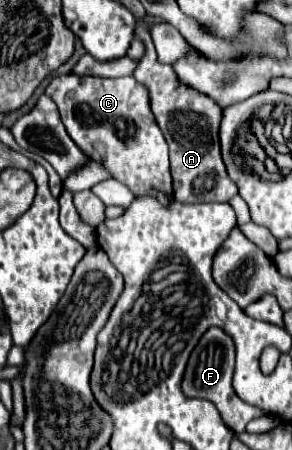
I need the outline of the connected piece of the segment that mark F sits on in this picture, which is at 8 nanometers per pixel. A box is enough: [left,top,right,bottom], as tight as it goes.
[182,327,264,431]

